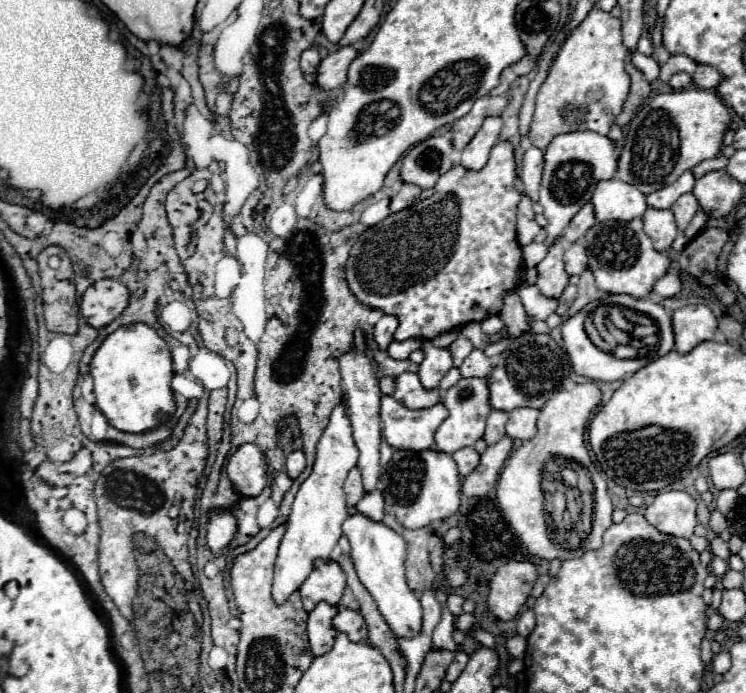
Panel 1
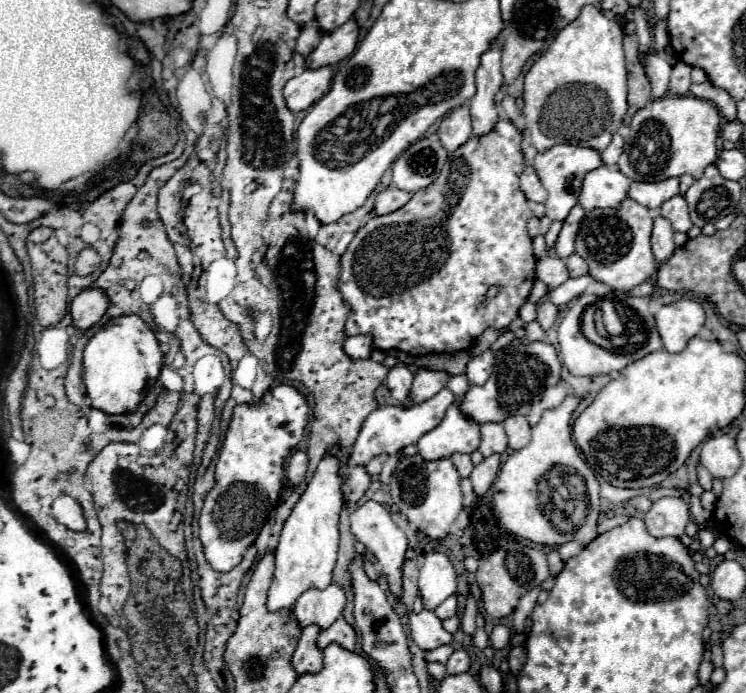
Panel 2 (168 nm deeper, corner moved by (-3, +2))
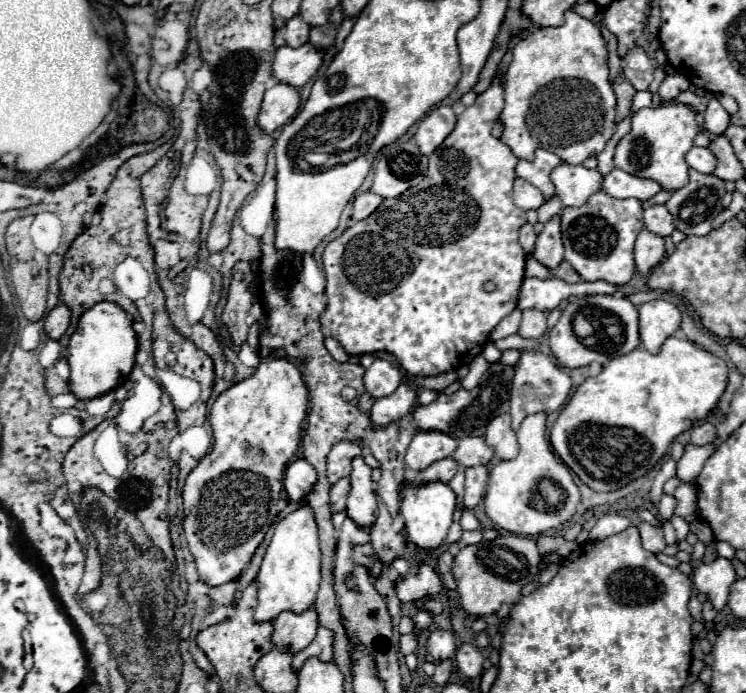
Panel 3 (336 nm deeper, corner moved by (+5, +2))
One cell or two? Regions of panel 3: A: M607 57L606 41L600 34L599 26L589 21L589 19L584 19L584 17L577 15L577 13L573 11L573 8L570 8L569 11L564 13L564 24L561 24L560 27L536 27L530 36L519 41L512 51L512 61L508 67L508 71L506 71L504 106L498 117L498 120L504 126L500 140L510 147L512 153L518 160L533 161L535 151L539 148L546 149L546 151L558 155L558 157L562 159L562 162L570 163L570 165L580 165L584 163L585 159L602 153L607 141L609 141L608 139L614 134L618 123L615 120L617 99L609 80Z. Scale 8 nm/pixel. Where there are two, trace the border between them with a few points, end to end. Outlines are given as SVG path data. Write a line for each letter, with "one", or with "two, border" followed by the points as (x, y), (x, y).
A: one

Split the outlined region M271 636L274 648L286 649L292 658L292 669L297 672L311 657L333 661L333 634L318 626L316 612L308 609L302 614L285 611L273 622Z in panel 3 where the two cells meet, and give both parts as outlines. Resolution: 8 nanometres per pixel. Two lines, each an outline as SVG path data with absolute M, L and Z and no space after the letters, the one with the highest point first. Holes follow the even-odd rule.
M312 608L302 614L282 612L273 626L271 640L274 648L286 649L293 656L310 645L319 627L316 612Z
M318 627L314 640L303 651L297 652L292 658L292 669L297 672L304 666L304 662L311 657L317 657L320 661L333 661L333 634L325 627Z

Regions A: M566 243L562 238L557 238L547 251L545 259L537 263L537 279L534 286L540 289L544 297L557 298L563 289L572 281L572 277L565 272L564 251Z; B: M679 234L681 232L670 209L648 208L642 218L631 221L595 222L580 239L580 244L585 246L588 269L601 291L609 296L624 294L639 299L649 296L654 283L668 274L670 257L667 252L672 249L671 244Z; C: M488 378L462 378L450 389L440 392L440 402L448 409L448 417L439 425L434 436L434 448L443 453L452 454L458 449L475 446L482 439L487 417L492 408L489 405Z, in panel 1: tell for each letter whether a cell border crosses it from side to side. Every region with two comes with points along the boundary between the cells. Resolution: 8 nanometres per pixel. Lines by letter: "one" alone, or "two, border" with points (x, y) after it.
A: one
B: two, border (642, 218), (643, 230), (650, 239), (651, 244), (660, 252), (666, 253)
C: one

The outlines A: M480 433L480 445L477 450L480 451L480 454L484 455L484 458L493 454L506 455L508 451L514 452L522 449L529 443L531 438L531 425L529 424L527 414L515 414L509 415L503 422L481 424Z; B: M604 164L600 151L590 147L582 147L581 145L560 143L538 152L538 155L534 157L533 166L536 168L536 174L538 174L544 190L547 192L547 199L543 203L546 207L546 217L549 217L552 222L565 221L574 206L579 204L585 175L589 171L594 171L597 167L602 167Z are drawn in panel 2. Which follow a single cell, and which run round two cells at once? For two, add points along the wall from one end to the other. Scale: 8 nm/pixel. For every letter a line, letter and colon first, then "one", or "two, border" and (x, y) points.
A: two, border (503, 422), (506, 436), (509, 450)
B: one

